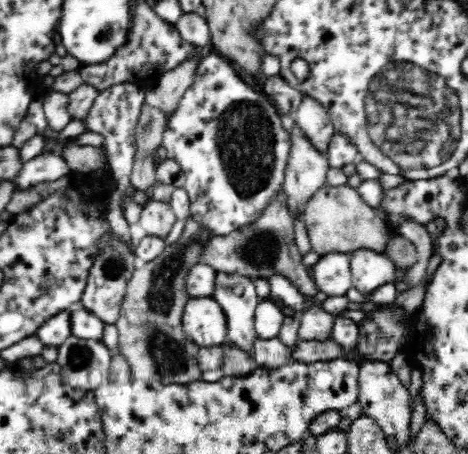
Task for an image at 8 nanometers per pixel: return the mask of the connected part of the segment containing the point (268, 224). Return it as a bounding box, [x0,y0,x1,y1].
[200,188,319,297]

